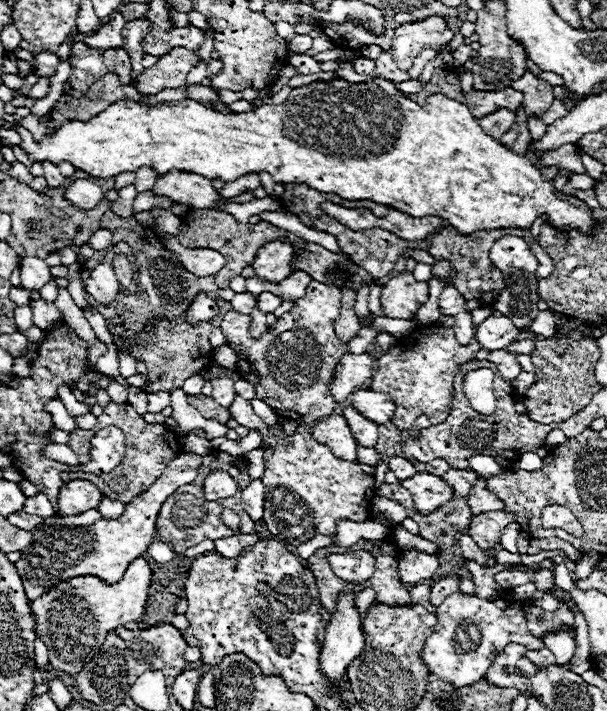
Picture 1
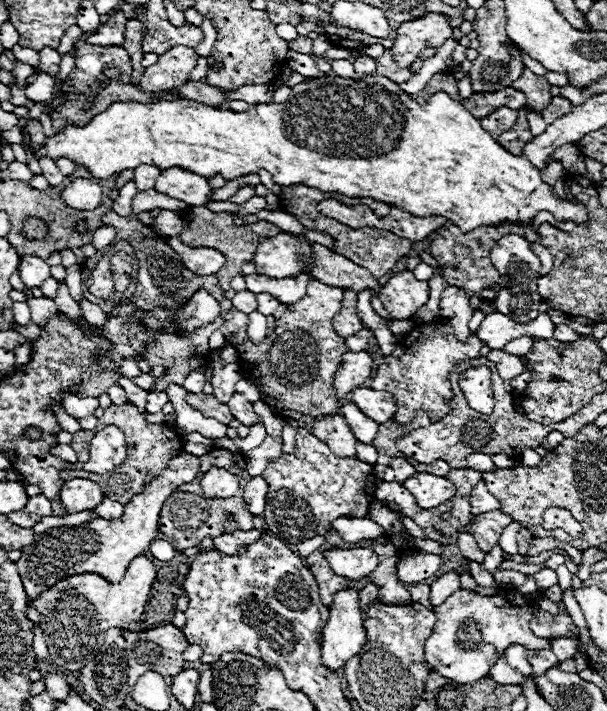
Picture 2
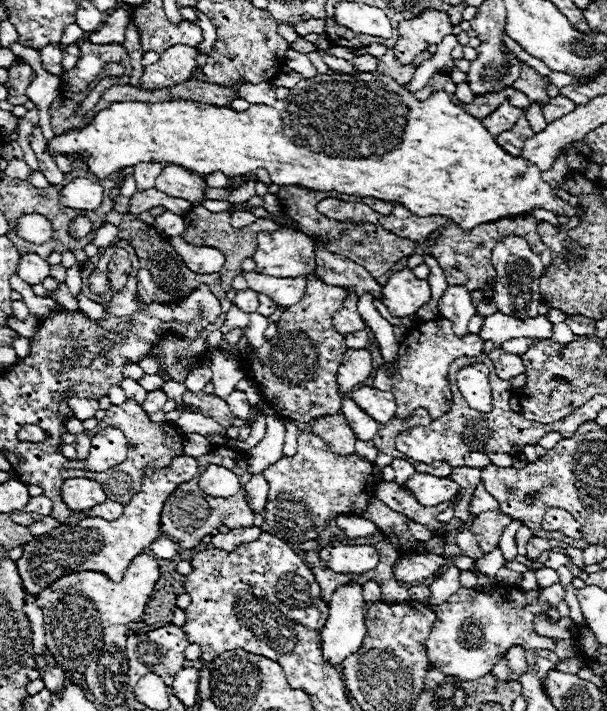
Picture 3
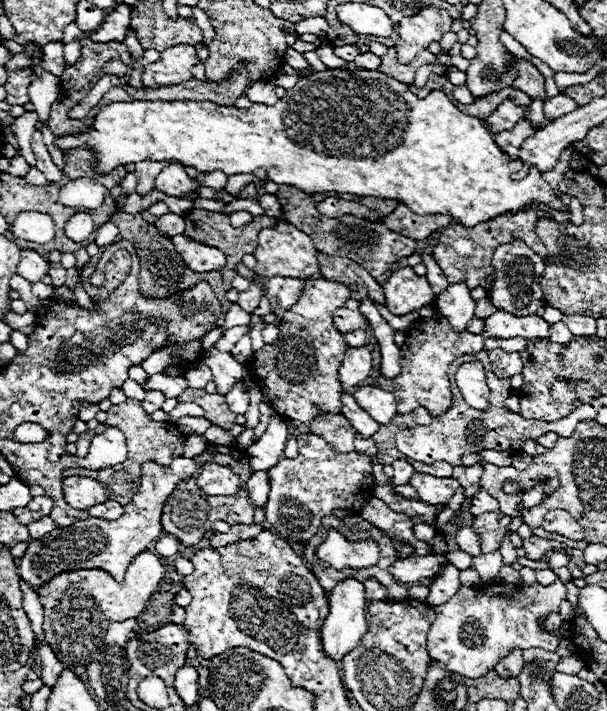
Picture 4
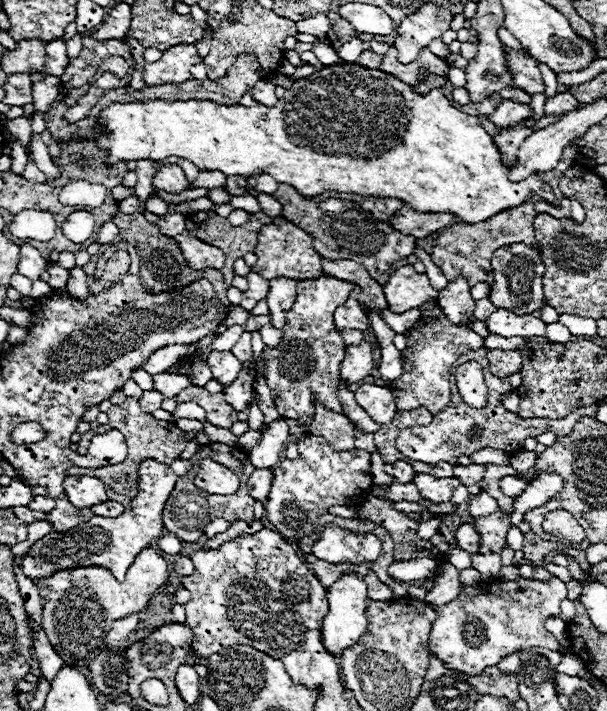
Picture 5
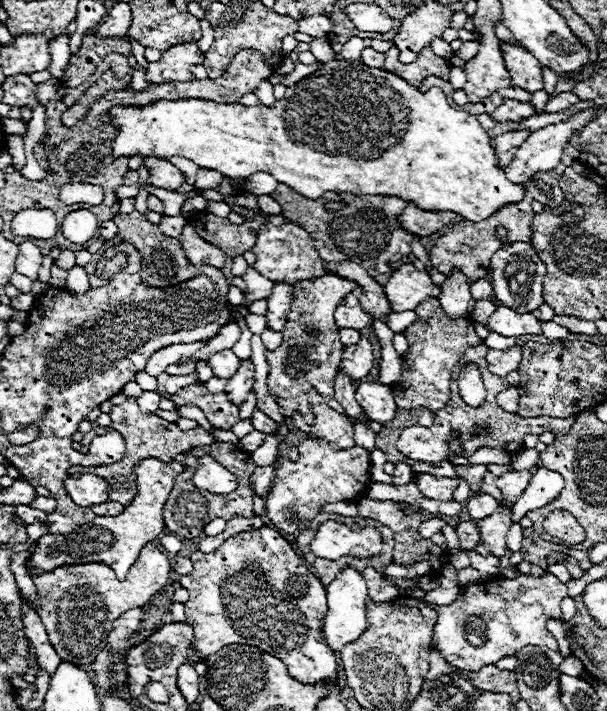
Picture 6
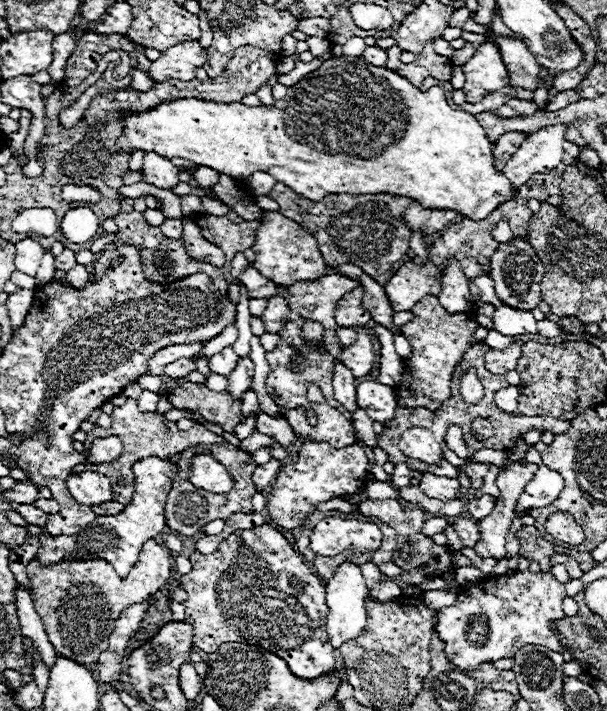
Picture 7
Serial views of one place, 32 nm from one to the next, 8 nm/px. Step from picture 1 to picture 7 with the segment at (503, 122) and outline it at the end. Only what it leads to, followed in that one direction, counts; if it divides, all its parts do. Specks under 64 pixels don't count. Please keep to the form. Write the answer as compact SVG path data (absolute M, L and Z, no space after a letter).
M512 98L506 104L502 104L494 114L496 116L528 116L528 114L534 114L536 110L538 110L538 106L534 102Z

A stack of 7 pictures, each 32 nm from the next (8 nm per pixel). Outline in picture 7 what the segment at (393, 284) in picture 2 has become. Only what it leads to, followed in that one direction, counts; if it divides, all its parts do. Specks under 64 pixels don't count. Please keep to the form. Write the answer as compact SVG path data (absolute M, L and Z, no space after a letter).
M406 262L404 266L400 266L384 286L394 312L412 310L414 304L418 304L418 300L428 294L436 296L440 292L440 282L436 280L436 276L440 276L440 270L432 262L422 266Z

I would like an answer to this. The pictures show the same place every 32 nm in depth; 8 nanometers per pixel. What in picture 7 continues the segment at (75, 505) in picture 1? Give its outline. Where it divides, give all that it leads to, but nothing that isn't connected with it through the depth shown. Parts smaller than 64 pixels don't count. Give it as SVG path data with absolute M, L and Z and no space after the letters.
M96 472L70 474L66 480L66 488L78 504L92 506L92 504L102 504L106 500L112 500L110 480Z

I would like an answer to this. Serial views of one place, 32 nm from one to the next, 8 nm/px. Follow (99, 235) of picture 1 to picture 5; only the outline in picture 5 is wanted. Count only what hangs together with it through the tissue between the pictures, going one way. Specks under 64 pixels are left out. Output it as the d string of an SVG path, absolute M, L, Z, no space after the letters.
M104 222L102 228L98 230L98 244L112 244L114 238L118 236L118 228L112 222Z

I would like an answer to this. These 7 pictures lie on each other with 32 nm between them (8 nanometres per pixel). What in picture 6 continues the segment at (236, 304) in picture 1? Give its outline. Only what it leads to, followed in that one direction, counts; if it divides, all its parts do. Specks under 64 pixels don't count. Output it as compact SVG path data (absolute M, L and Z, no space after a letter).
M248 268L248 272L242 276L246 280L246 292L244 292L244 306L250 308L250 304L254 300L262 300L268 298L272 292L272 282L266 280L264 276L260 276L254 268Z

